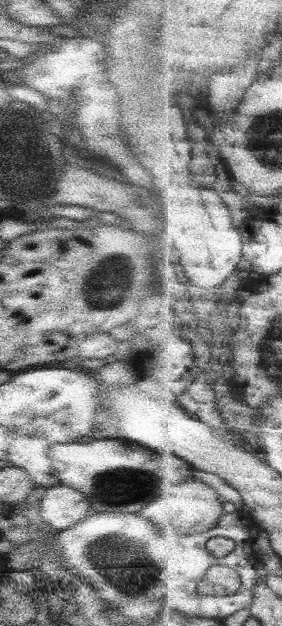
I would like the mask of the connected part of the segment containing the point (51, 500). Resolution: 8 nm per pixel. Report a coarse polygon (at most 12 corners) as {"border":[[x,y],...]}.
{"border":[[59,483],[46,489],[41,520],[60,532],[87,517],[90,502]]}

